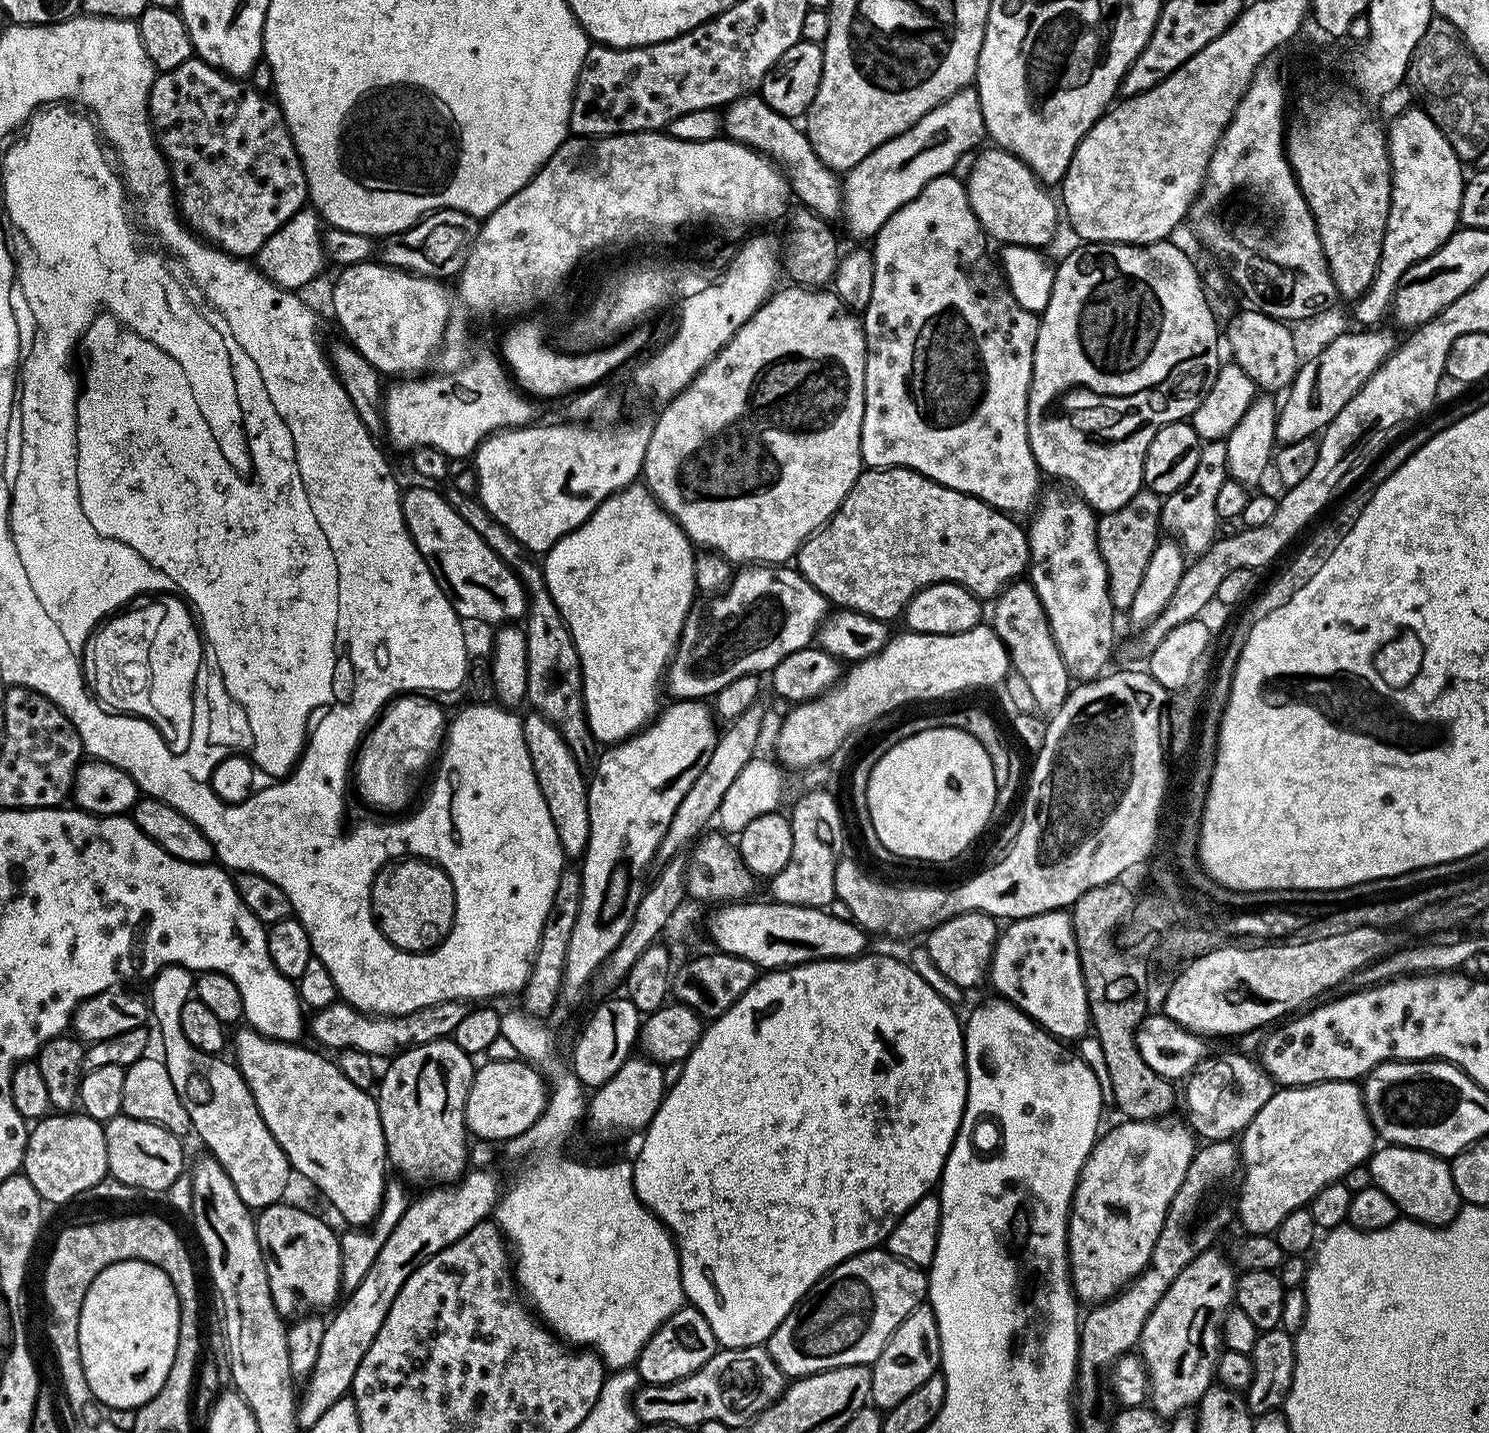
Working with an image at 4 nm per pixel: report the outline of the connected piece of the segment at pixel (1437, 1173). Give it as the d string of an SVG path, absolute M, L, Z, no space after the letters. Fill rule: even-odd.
M1385 1143L1373 1151L1366 1163L1373 1185L1380 1188L1397 1207L1398 1212L1407 1219L1428 1224L1431 1228L1443 1228L1460 1212L1462 1201L1458 1186L1454 1186L1452 1165L1445 1157L1417 1148L1407 1148L1401 1144Z

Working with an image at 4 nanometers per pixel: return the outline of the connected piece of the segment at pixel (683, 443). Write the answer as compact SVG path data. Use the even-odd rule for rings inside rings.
M787 287L773 292L768 301L728 339L715 358L677 396L661 407L664 409L660 417L652 424L650 446L646 446L642 480L653 498L680 523L693 545L723 556L736 566L787 565L800 547L832 519L862 471L860 435L864 413L866 338L861 317L847 308L831 290Z

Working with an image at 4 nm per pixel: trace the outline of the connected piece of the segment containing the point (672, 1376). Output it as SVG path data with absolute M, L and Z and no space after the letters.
M685 1306L677 1310L646 1342L640 1351L640 1357L634 1365L636 1373L644 1384L669 1384L675 1380L694 1374L718 1350L714 1330L710 1330L710 1322L697 1308Z

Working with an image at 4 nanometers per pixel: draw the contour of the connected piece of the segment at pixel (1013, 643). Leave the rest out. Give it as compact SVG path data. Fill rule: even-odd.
M1024 578L1013 580L999 596L995 597L992 606L990 626L996 631L1001 642L1008 647L1011 671L1022 674L1022 678L1026 678L1031 692L1034 693L1037 709L1041 713L1051 714L1058 711L1062 702L1066 702L1068 697L1070 677L1066 670L1066 662L1054 642L1048 615L1034 586Z

